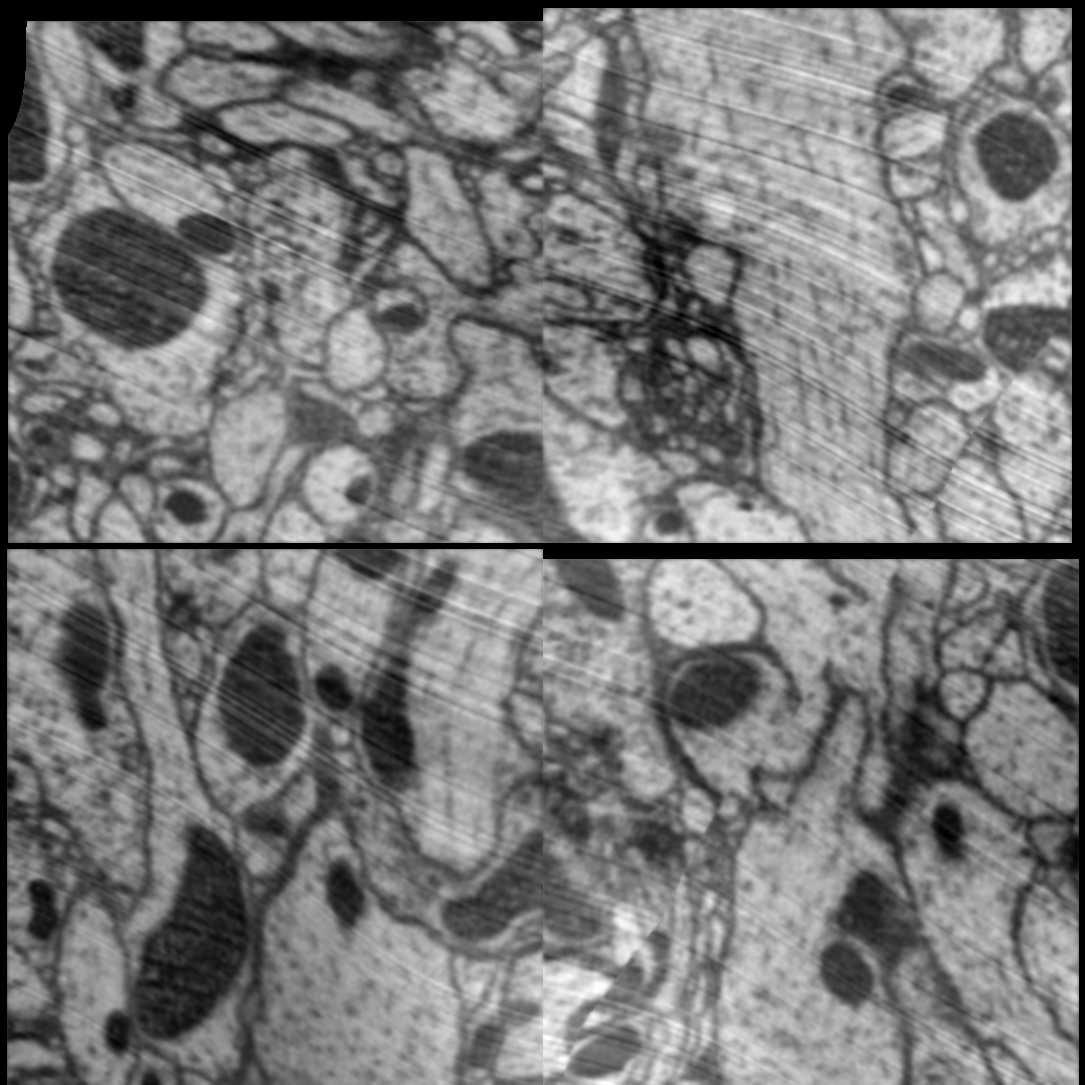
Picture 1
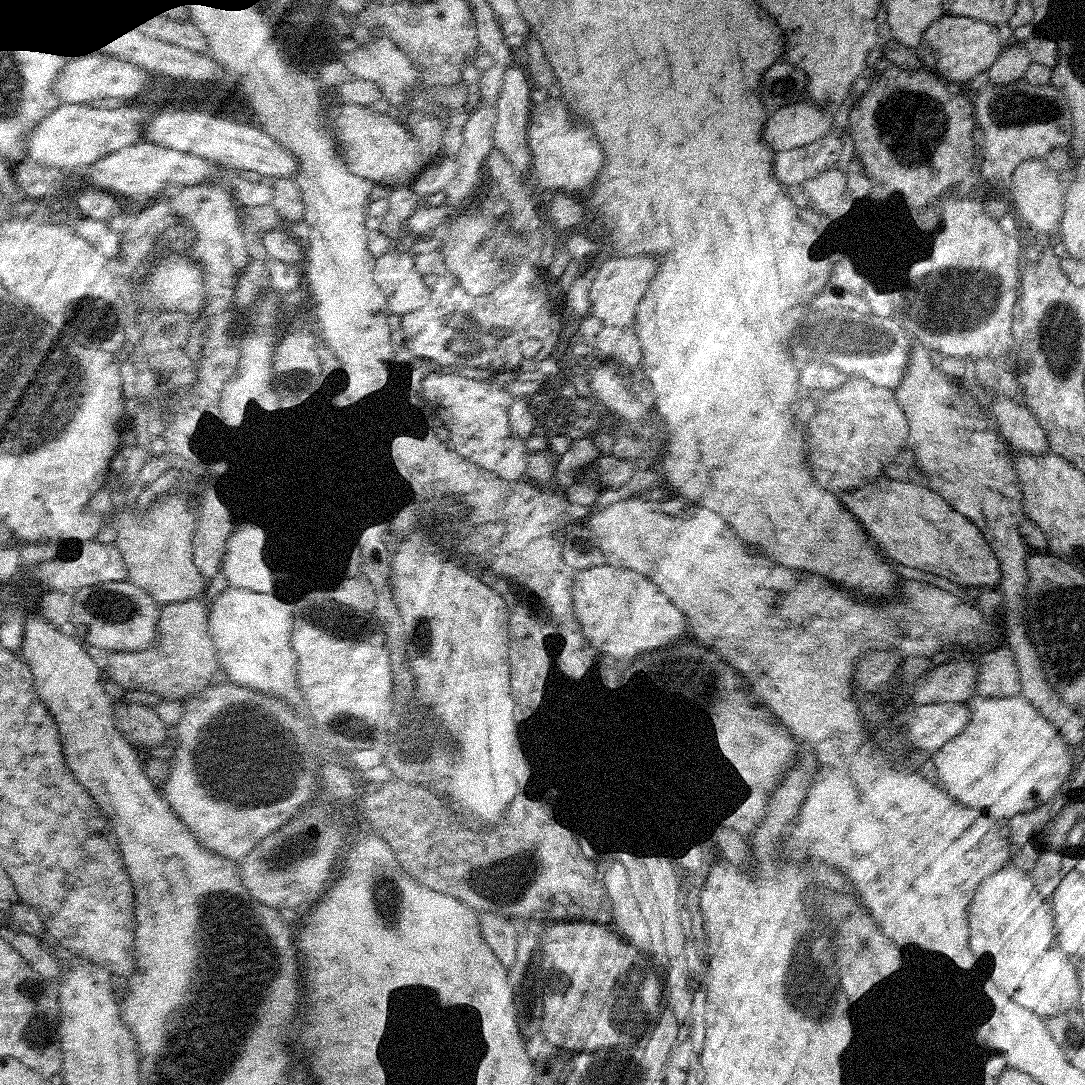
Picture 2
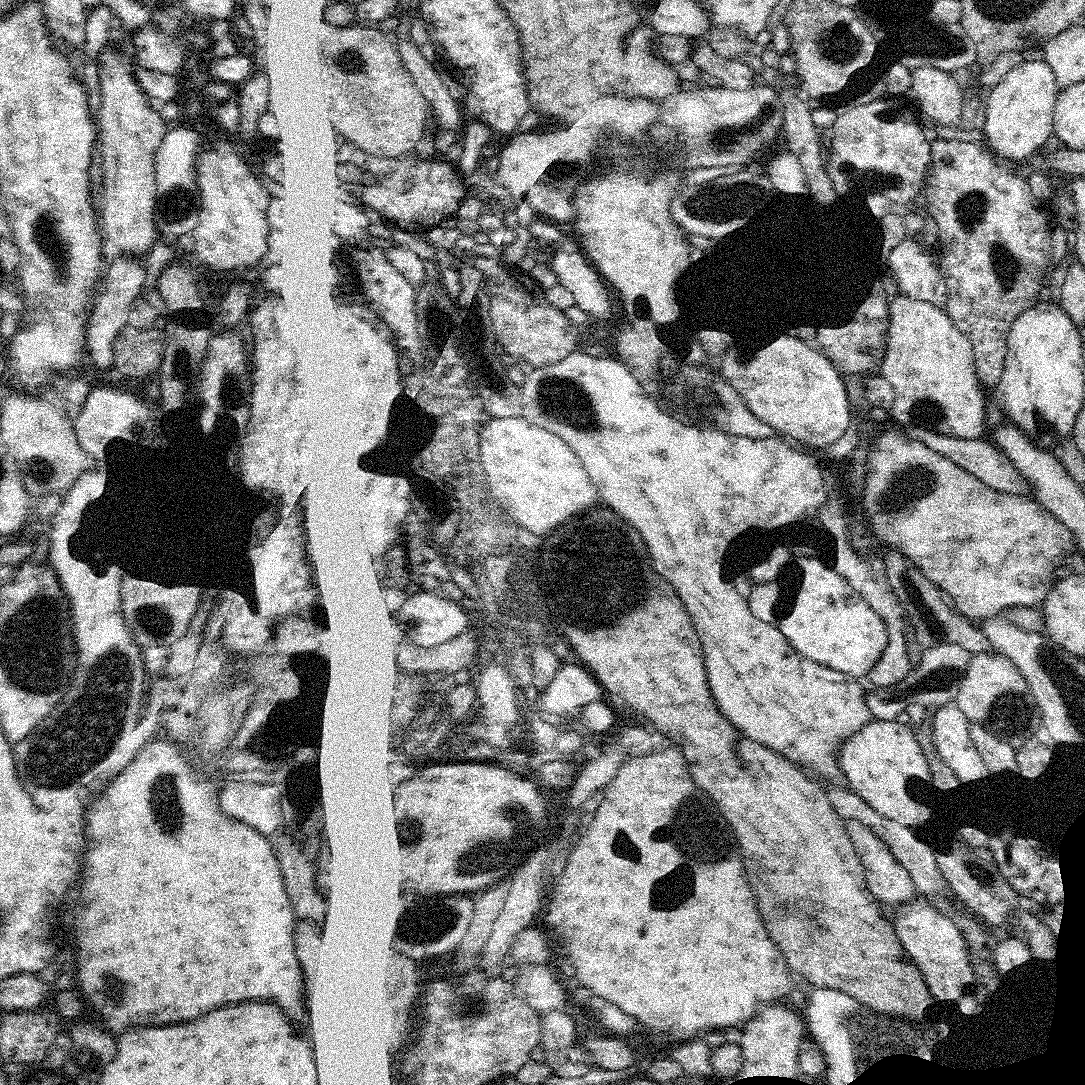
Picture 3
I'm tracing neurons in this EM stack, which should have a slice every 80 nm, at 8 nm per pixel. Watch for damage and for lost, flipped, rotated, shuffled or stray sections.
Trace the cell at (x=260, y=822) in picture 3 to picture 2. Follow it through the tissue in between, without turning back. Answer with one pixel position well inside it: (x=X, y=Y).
(x=500, y=935)

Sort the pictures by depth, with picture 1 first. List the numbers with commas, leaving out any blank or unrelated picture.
1, 2, 3

